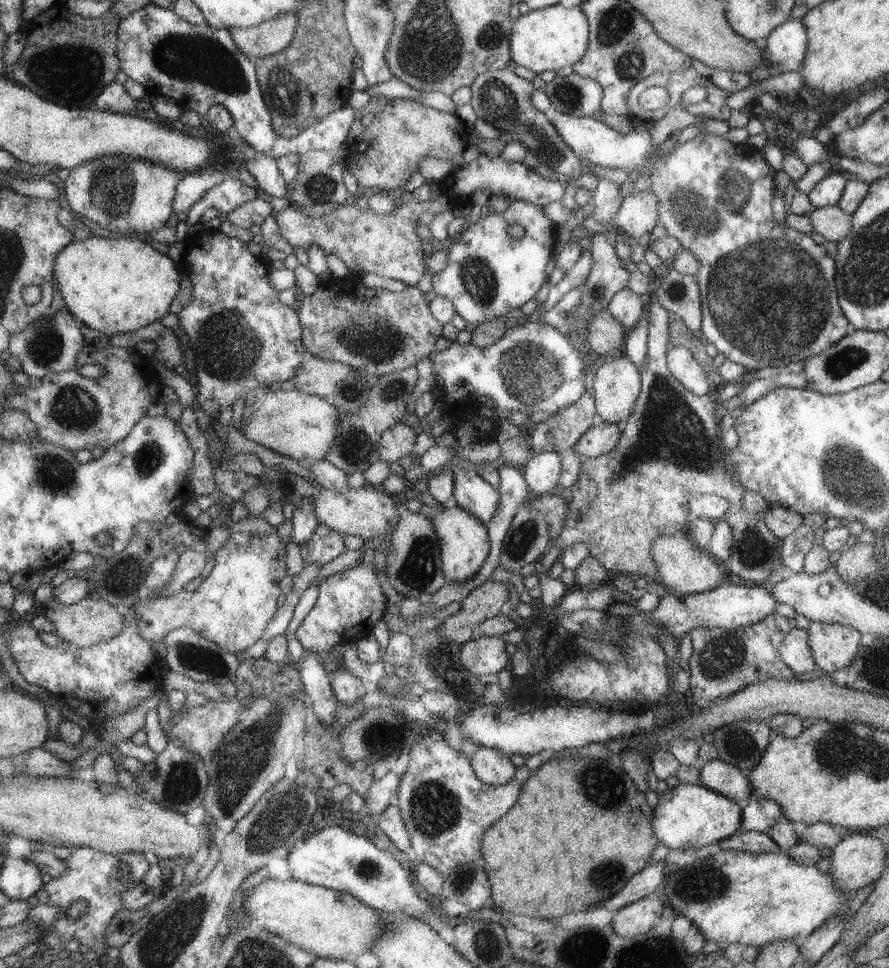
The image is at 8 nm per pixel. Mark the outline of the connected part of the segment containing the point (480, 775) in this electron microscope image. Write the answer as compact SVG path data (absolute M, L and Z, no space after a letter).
M477 747L470 760L474 776L485 785L502 786L516 771L510 758L494 749Z

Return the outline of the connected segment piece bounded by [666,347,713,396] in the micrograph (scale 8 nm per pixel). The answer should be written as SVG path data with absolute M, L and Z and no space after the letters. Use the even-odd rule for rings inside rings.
M684 347L667 350L666 368L671 377L694 396L705 395L713 387L707 381L707 374Z

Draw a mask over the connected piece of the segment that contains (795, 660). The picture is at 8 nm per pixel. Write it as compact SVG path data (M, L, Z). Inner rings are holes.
M792 628L779 642L778 660L789 668L795 676L813 670L815 666L808 646L806 630Z

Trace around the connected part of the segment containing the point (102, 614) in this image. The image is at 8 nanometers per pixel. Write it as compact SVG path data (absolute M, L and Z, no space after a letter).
M88 595L84 600L73 605L49 602L45 607L46 618L55 626L56 633L63 641L79 647L91 647L115 639L126 626L124 614L118 612L111 604L102 599L93 599Z

